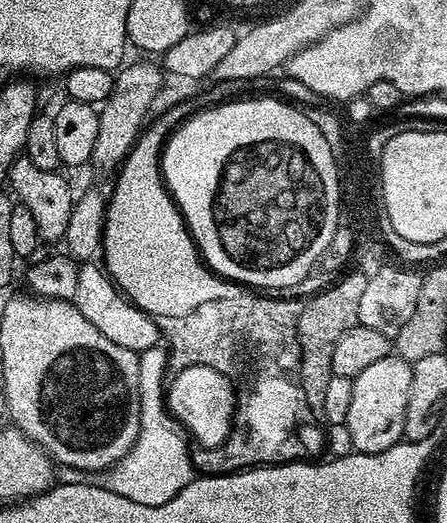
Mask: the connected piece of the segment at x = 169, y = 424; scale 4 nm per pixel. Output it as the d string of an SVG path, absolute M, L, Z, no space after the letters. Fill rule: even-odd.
M161 344L153 345L148 351L138 354L138 362L140 363L140 431L136 443L128 451L128 455L124 455L115 465L110 466L108 487L112 491L116 491L116 495L124 495L124 499L132 499L132 503L144 503L144 507L160 507L164 503L168 503L168 499L172 499L177 493L184 491L184 487L188 487L188 483L196 476L196 470L191 442L182 426L174 420L166 404L164 386L168 381L167 350Z

